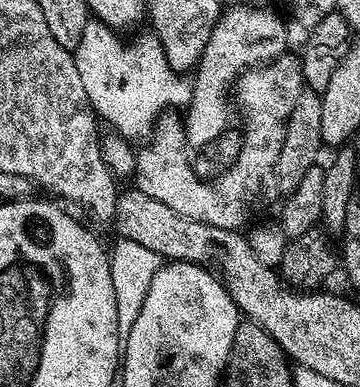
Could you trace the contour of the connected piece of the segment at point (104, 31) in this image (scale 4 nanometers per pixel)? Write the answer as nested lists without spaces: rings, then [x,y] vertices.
[[[90,19],[82,30],[82,39],[74,50],[78,76],[86,87],[92,112],[117,134],[132,143],[151,137],[156,119],[173,107],[183,106],[192,98],[192,81],[174,72],[155,33],[145,31],[132,45],[124,45],[119,32],[102,21]]]

